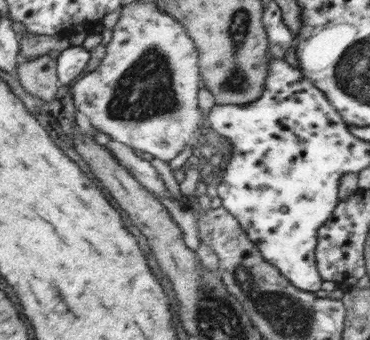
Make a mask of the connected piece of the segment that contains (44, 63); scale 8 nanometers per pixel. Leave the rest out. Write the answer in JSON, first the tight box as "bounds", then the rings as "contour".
{"bounds":[17,53,59,101],"contour":[[[21,53],[22,61],[17,73],[28,89],[29,93],[41,97],[43,101],[53,101],[55,93],[59,89],[59,80],[57,79],[57,63],[51,59],[49,54],[41,55],[33,61],[24,59]]]}

